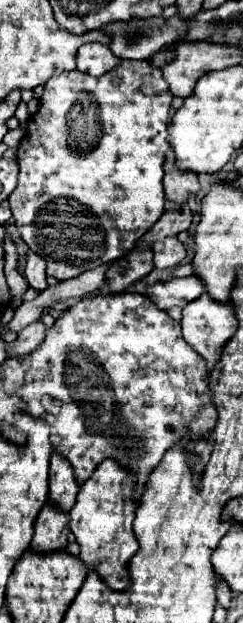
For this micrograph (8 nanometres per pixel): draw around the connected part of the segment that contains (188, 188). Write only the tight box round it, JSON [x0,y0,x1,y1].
[164,150,198,204]

